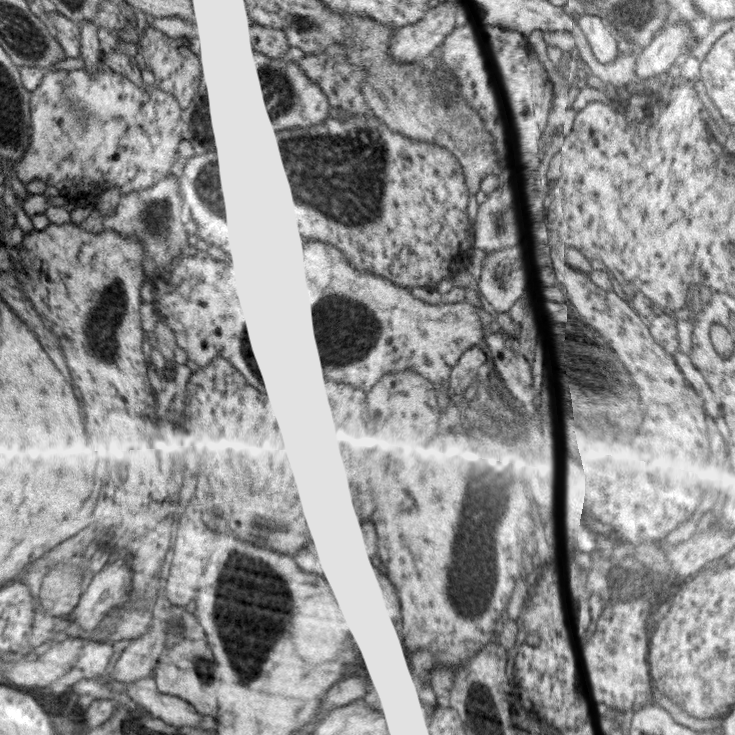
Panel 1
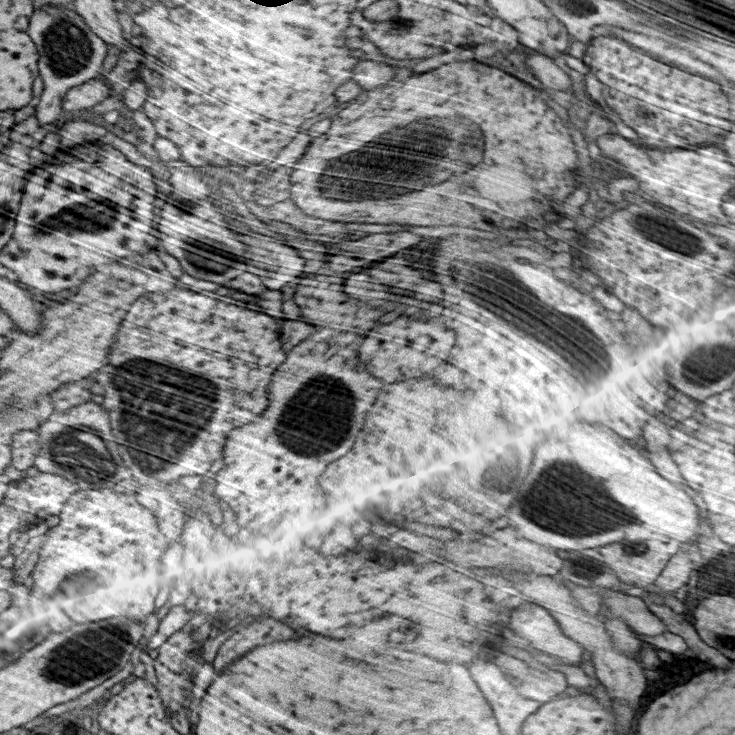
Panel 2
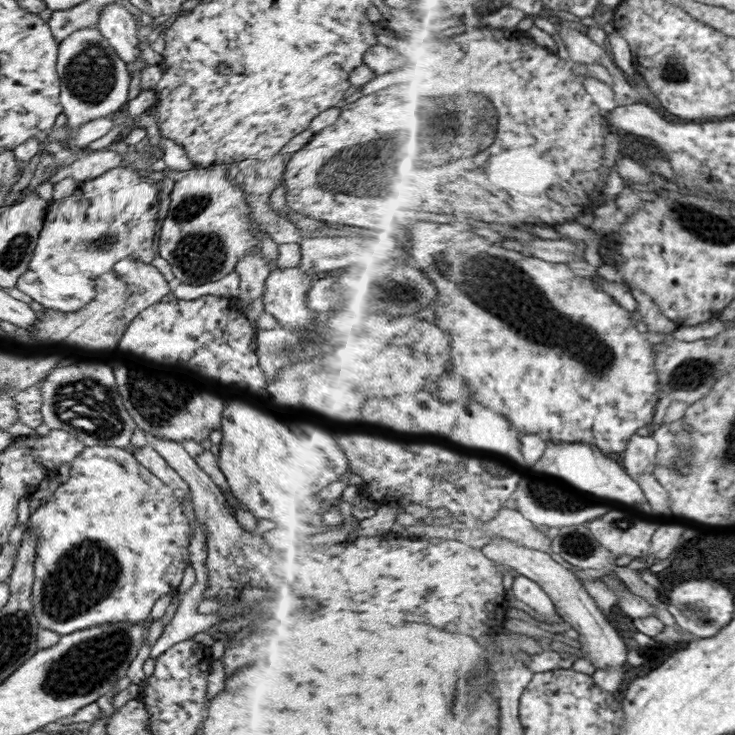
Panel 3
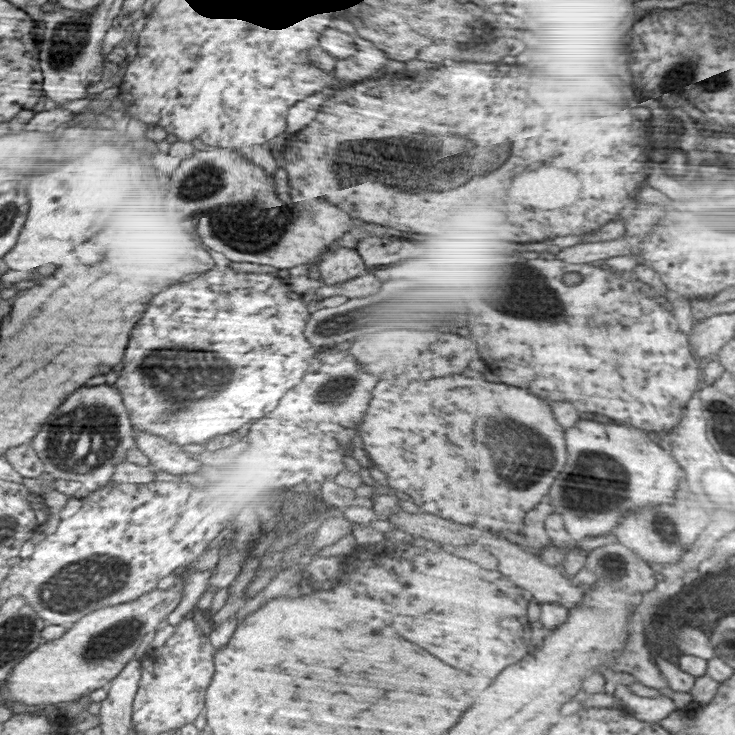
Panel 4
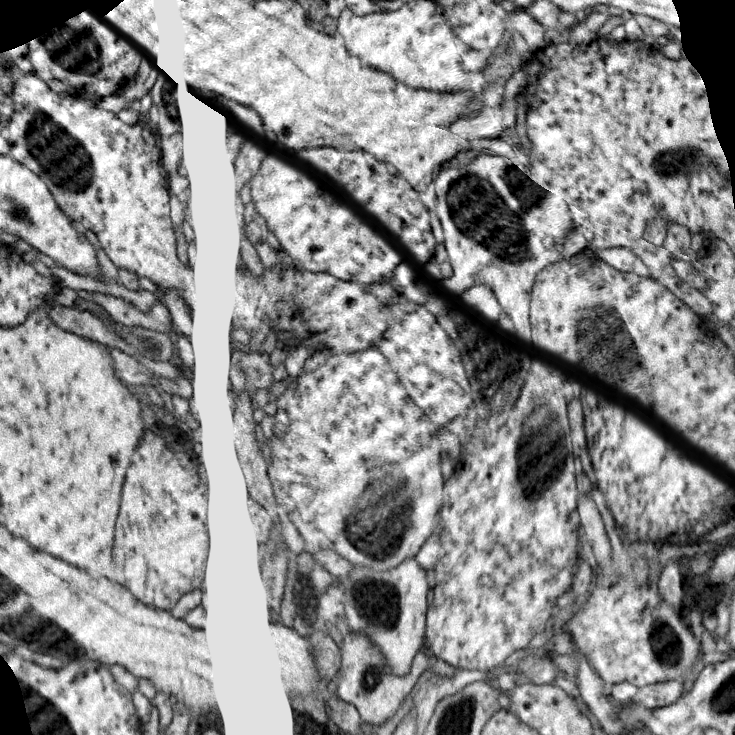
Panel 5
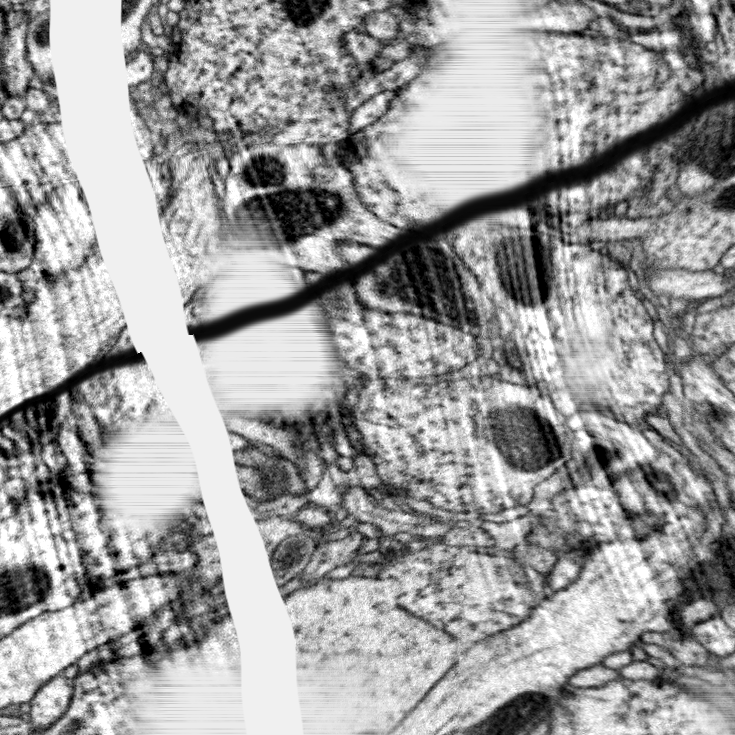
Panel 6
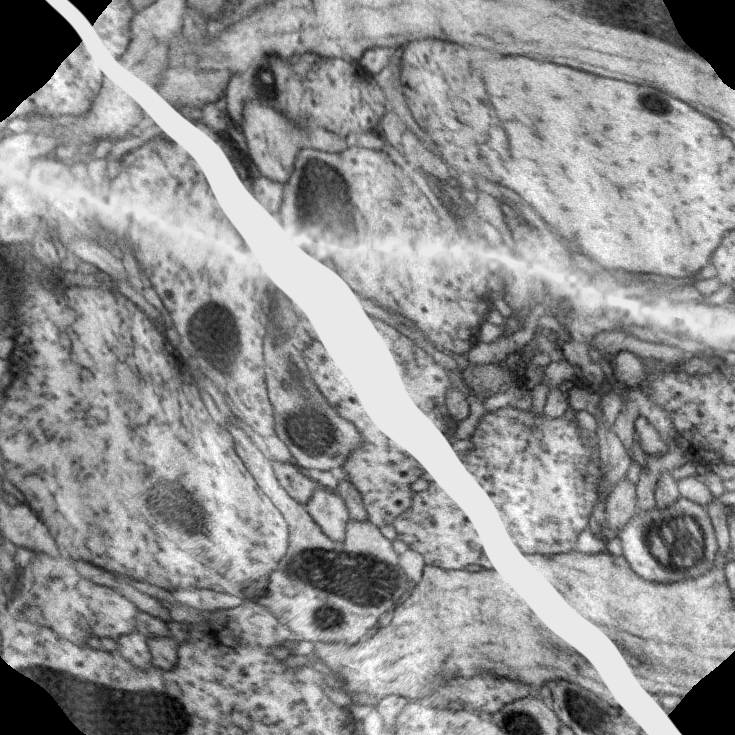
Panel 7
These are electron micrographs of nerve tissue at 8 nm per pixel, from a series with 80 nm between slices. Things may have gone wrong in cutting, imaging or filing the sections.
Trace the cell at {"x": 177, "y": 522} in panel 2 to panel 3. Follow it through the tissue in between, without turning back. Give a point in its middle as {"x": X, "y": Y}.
{"x": 148, "y": 458}

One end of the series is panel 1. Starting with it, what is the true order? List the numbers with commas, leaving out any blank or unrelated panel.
1, 2, 3, 4, 5, 6, 7

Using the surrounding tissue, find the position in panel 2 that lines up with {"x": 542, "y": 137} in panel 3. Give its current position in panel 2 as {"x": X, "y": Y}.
{"x": 527, "y": 155}

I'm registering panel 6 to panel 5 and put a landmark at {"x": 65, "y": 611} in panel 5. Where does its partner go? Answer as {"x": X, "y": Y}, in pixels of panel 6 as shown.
{"x": 482, "y": 697}

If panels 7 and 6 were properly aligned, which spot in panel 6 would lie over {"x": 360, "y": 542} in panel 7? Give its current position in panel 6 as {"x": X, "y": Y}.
{"x": 305, "y": 247}

